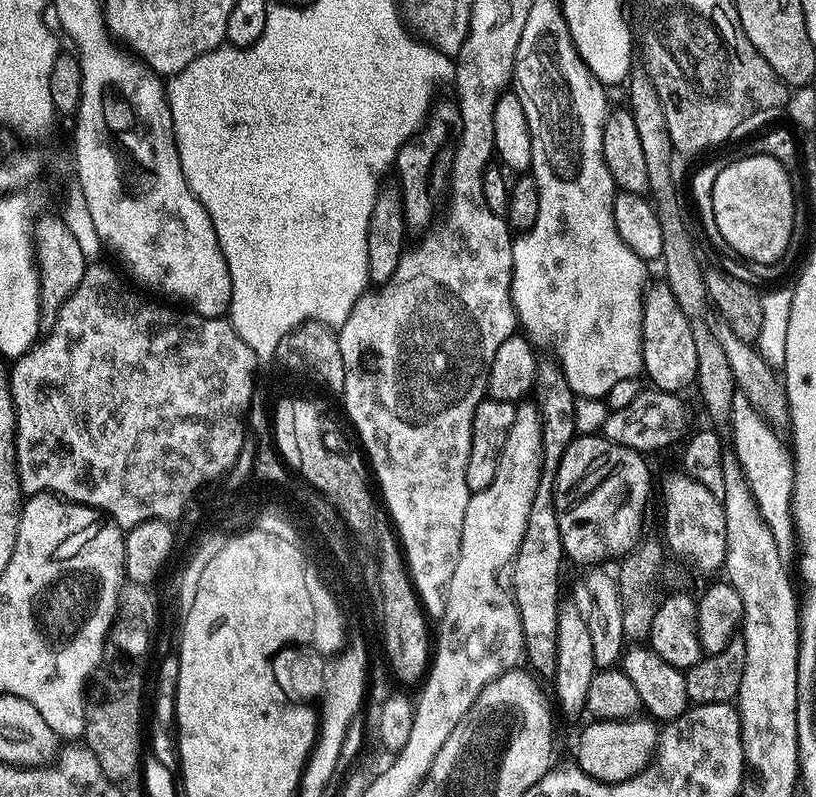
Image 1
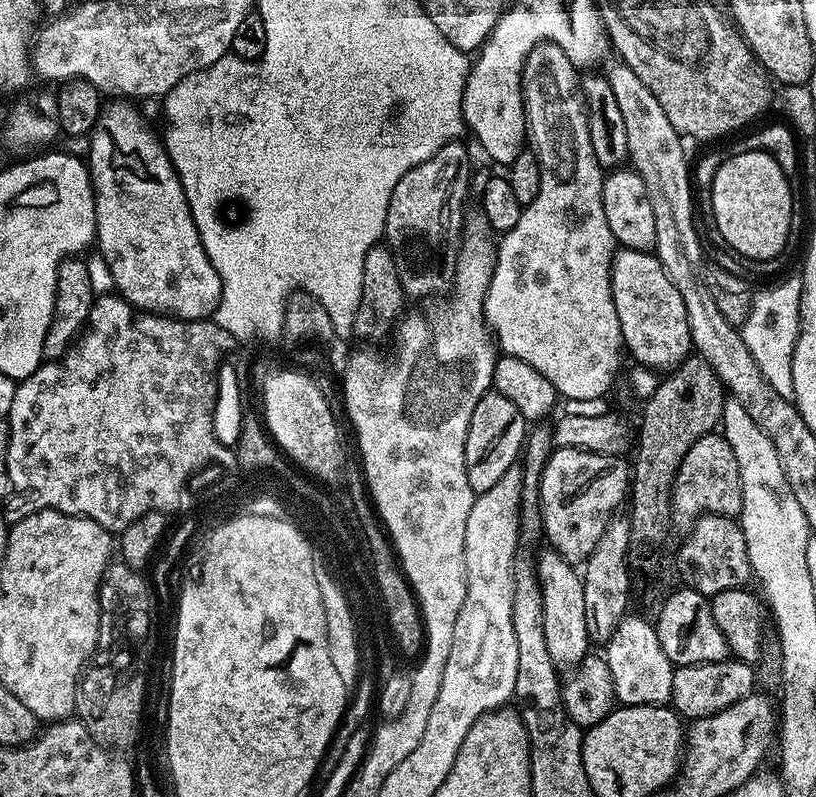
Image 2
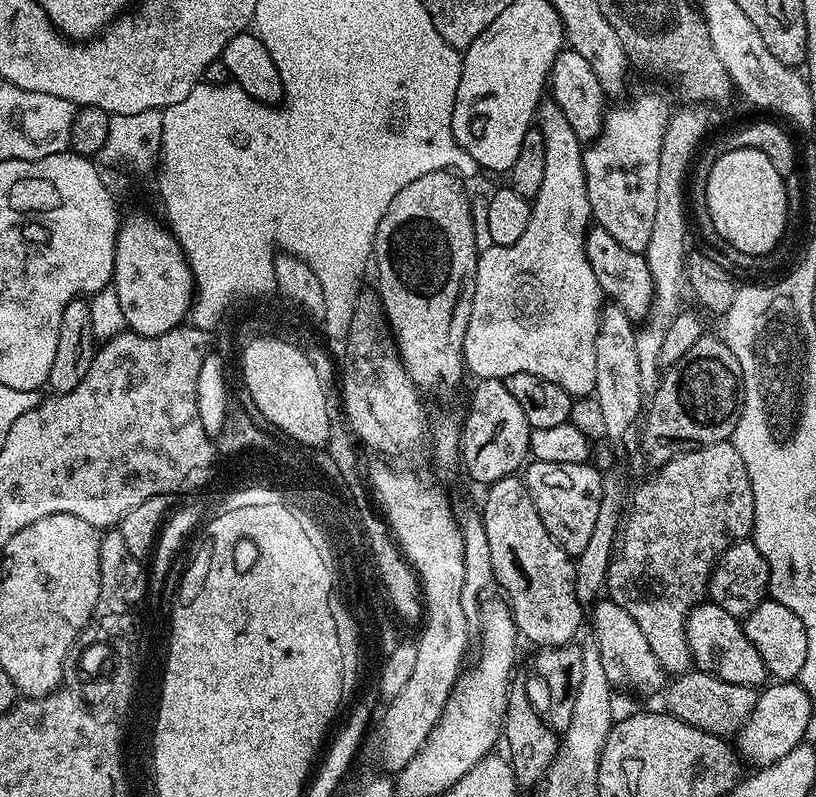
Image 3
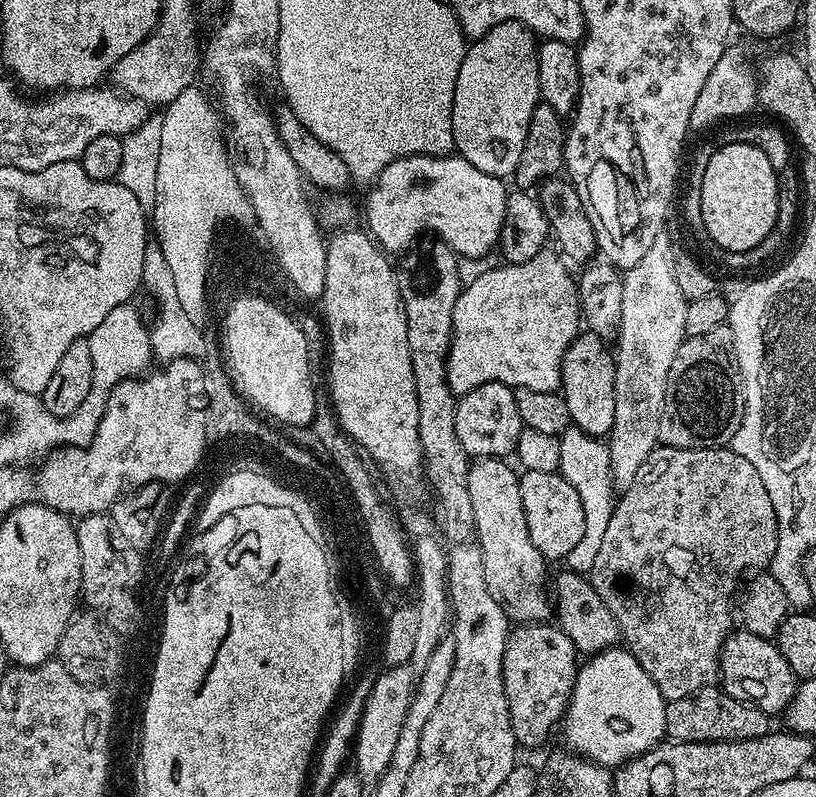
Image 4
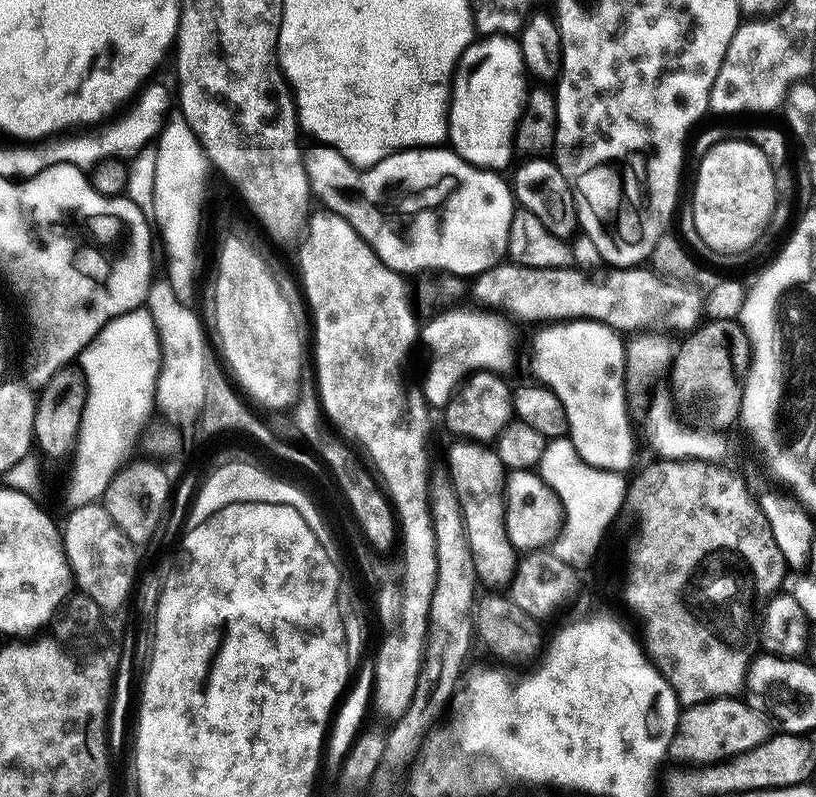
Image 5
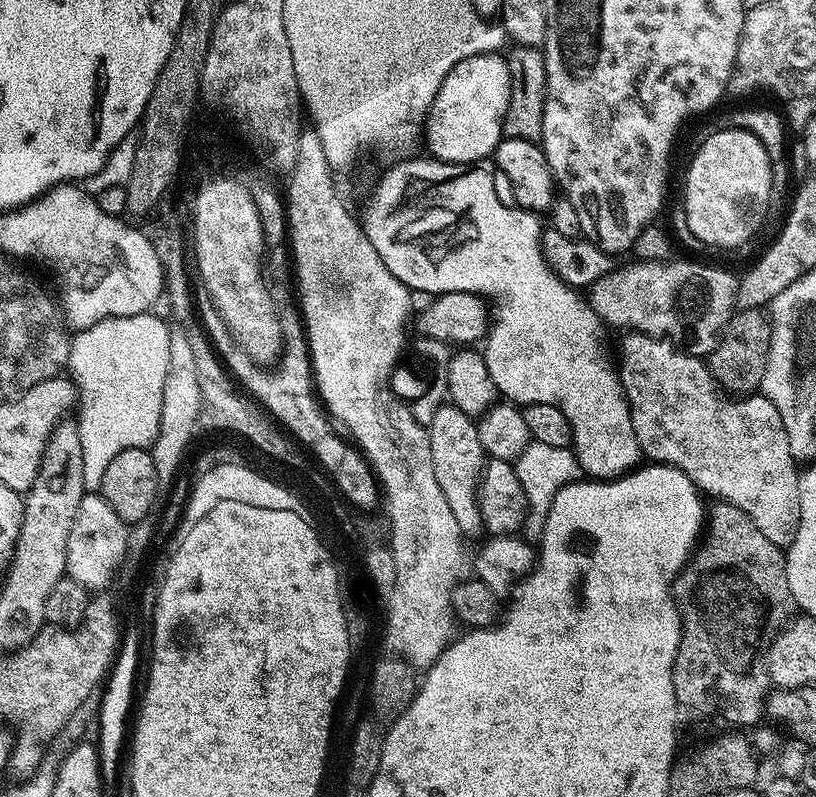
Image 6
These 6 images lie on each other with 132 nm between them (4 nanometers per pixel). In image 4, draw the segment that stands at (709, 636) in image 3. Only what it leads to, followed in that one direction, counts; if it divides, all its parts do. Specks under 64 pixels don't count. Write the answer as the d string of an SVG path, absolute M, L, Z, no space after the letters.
M743 630L736 631L726 637L724 649L720 652L719 679L722 681L723 691L730 693L734 698L744 700L747 704L753 704L763 712L783 713L798 687L798 677L790 662L782 658L780 649L771 639Z

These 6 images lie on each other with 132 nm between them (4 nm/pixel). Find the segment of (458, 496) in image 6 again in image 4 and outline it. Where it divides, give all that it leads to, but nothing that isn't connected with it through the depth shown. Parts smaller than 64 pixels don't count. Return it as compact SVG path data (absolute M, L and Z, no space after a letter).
M480 458L468 469L468 507L474 525L475 543L485 567L486 586L509 621L534 624L553 615L554 600L550 595L549 561L530 542L526 514L522 510L520 476L504 458Z

